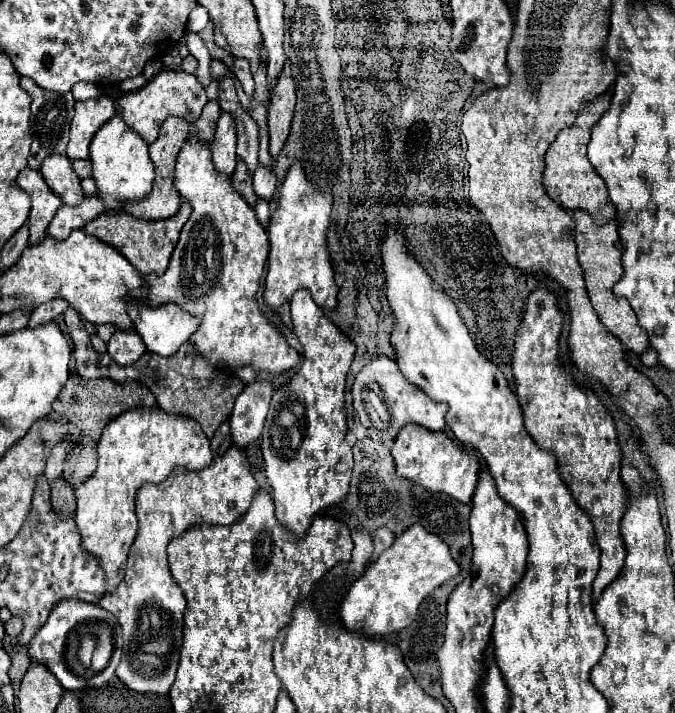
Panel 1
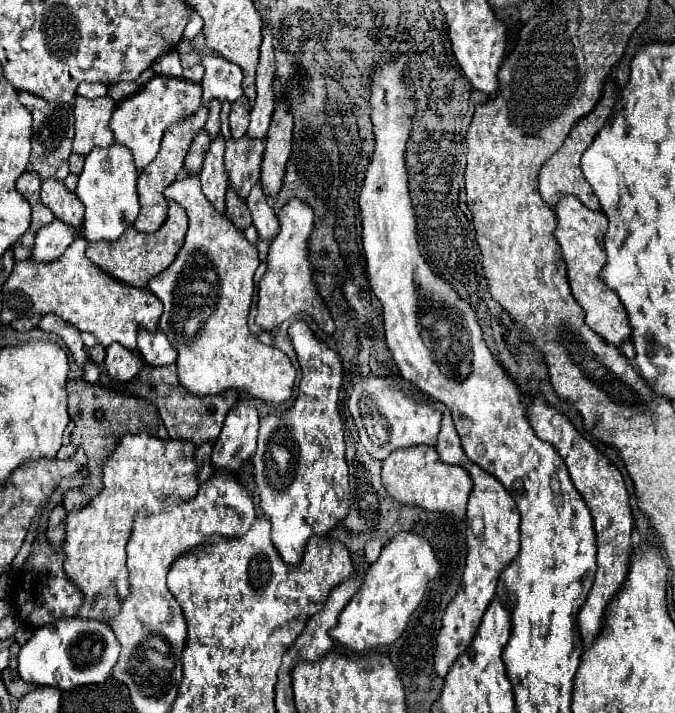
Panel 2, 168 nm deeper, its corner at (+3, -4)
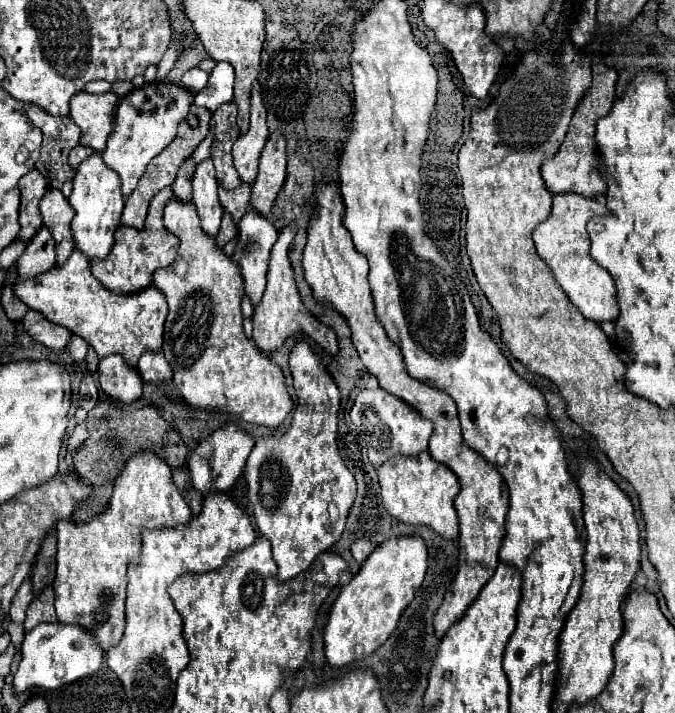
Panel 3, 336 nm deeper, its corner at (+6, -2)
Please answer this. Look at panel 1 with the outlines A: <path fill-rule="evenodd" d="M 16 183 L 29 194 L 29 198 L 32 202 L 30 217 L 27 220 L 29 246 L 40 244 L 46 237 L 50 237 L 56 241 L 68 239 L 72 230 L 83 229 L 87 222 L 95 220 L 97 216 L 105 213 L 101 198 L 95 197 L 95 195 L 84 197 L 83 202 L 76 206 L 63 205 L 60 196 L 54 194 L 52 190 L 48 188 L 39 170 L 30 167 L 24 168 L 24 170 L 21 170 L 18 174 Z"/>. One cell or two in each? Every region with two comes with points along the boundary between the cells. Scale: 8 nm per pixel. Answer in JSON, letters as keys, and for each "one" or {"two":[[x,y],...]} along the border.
{"A":{"two":[[62,204],[47,225],[47,236]]}}

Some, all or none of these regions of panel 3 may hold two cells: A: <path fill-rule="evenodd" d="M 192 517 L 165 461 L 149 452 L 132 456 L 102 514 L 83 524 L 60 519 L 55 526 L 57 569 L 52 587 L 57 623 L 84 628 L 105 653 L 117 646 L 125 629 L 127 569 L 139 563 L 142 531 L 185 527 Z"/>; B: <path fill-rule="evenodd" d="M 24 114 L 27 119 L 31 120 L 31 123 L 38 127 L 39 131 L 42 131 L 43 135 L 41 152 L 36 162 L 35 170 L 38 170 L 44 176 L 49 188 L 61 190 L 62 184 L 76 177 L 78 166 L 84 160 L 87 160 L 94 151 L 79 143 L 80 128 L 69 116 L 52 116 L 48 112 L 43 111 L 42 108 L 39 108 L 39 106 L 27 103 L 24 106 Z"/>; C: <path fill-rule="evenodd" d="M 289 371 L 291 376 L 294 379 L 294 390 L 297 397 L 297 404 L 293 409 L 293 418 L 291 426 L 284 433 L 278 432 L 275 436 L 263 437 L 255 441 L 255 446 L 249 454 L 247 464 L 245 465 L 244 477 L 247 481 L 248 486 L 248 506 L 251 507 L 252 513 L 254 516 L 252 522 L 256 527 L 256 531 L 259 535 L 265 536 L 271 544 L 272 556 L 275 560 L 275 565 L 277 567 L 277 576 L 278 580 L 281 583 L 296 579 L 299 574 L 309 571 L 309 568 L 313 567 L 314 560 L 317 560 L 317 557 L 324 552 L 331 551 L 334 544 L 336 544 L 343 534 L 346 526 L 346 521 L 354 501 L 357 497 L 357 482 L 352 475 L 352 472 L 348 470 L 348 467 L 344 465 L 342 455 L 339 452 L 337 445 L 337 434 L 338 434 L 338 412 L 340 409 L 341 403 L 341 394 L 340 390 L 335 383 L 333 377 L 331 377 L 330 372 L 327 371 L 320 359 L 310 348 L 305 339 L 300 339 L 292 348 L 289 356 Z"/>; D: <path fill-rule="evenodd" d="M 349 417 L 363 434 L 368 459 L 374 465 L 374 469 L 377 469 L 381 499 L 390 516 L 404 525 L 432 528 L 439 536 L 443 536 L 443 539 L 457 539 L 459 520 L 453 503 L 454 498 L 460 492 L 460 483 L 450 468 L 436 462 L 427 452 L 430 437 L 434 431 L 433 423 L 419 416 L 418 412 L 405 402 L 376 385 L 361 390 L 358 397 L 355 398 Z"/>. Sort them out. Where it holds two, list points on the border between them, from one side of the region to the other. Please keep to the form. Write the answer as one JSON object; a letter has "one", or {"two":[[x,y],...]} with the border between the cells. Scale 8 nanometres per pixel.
{"A":"one","B":{"two":[[78,142],[68,153],[67,158],[67,162],[76,169]]},"C":"one","D":{"two":[[426,451],[409,456],[394,455],[377,469]]}}

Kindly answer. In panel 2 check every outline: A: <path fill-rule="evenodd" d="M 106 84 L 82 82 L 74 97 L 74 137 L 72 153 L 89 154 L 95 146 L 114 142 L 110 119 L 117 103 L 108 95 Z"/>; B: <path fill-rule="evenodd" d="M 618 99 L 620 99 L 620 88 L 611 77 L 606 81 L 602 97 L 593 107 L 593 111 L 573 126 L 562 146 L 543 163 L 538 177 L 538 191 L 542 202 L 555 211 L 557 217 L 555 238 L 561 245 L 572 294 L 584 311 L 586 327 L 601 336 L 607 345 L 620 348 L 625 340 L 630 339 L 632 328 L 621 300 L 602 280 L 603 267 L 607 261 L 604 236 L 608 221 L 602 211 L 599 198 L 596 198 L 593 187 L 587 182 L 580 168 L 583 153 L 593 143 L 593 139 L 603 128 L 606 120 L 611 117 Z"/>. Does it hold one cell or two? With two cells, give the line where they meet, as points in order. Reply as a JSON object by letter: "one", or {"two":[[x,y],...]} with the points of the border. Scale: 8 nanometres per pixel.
{"A":{"two":[[107,95],[94,98],[82,95],[76,96]]},"B":{"two":[[554,209],[566,195],[572,194],[576,195],[590,209],[602,211]]}}

